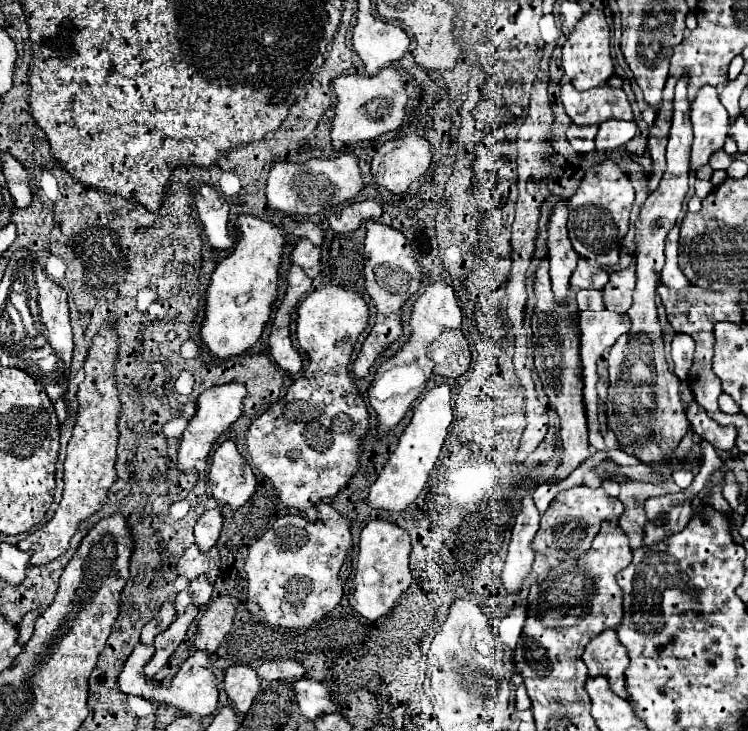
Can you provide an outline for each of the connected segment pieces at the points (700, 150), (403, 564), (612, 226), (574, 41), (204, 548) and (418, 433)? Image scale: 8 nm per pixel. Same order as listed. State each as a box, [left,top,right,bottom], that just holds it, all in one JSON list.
[[692,86,730,170],[350,520,412,620],[568,160,634,264],[562,10,614,92],[194,508,222,552],[368,384,452,512]]

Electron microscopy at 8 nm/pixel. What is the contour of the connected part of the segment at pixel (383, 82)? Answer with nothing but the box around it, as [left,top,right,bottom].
[330,68,408,150]

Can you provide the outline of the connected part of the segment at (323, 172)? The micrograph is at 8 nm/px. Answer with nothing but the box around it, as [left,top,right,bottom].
[266,154,362,218]

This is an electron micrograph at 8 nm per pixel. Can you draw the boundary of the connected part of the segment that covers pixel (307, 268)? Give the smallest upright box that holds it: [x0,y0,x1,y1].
[290,238,320,278]

